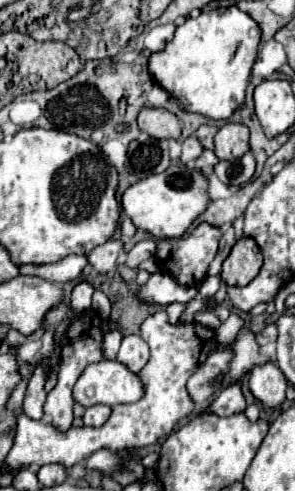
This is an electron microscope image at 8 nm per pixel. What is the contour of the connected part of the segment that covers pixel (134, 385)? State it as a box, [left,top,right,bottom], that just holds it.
[73,360,143,408]

